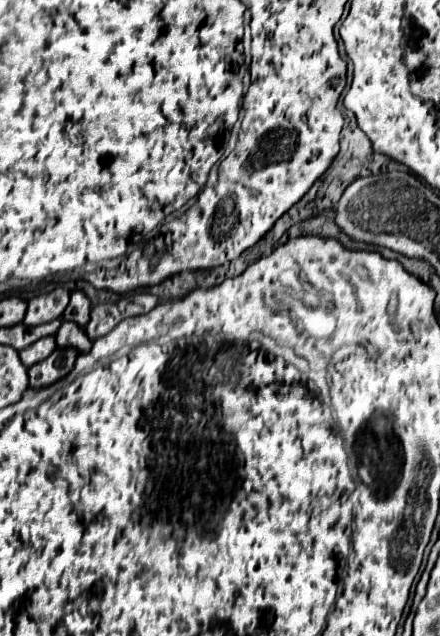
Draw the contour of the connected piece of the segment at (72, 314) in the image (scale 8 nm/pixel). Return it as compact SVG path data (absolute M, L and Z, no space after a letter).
M73 292L71 302L63 312L63 318L79 324L83 328L89 322L89 312L91 312L91 304L89 304L87 296L83 292Z

